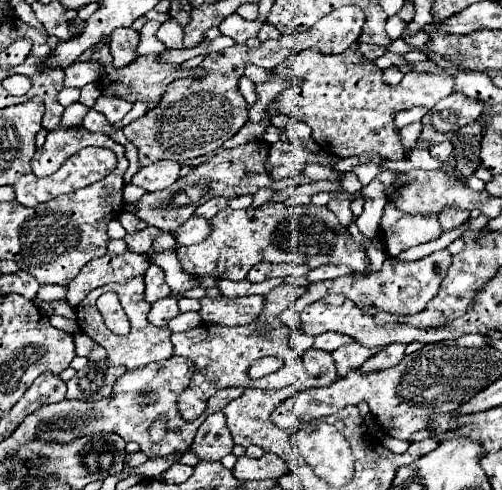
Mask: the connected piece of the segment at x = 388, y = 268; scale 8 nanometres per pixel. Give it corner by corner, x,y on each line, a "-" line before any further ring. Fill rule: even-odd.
447,249
435,251
419,261
397,261
397,259
385,259
383,267
375,273
365,273
365,275
345,275
343,279
347,281
334,281
335,288
329,288
329,281
319,281
319,283
311,283
307,285
307,291
303,293
303,297
299,297
295,301
297,309
305,309
309,303
319,301
323,297
331,293
342,294
351,299
356,305
371,311
373,315
381,311
389,311
389,313
399,313
399,315
411,315
411,313
419,313
425,309
425,305
435,297
443,277
447,275
447,269
451,265
451,253
-
351,285
367,285
367,288
351,288

